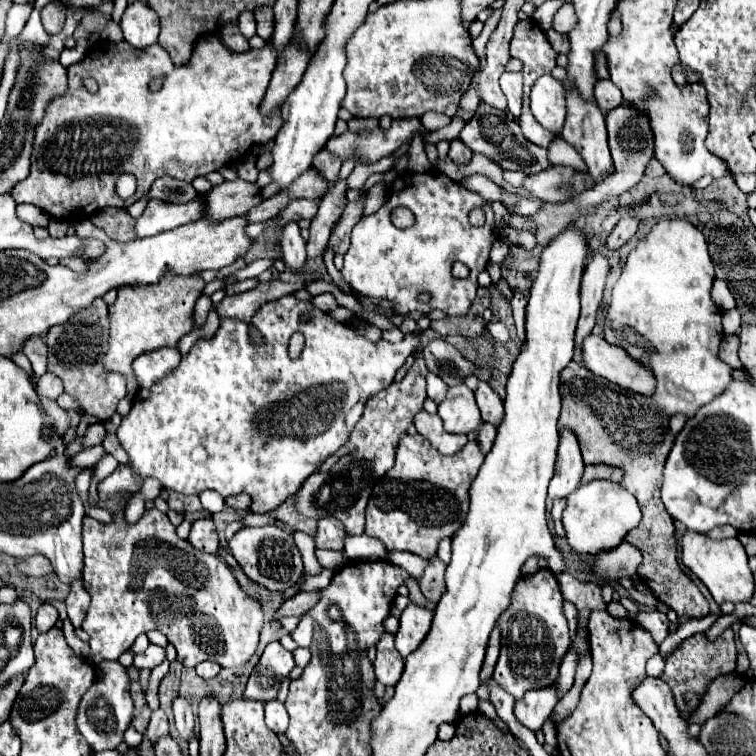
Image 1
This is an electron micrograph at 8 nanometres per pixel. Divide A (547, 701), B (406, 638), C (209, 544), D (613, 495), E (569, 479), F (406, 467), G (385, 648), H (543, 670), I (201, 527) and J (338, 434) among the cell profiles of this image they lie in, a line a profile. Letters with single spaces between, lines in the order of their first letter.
A
B
C I
D
E
F
G
H
J

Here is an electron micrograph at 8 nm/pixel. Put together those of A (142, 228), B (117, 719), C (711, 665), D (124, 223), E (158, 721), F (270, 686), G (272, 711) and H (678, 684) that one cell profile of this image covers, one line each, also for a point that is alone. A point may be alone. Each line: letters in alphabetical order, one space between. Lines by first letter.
A
B
C H
D
E
F
G

